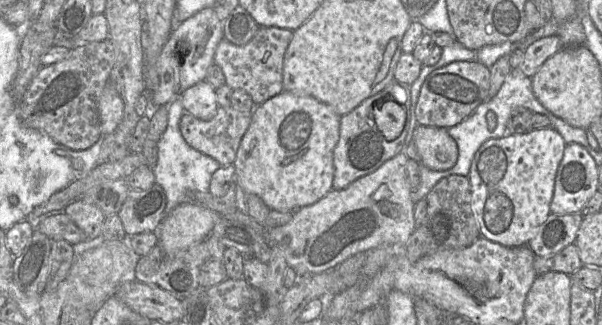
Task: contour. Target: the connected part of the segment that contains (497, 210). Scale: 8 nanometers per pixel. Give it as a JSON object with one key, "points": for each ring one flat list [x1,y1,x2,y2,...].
{"points":[[553,127,534,129,524,134,505,134,502,138,489,139,481,145,474,155,468,175,471,187,472,210,479,224,481,237,484,237,492,242,499,243,505,247,520,247,527,245,529,241,536,236,539,227,551,213,550,203,553,197,555,176,558,166,563,158,566,145,567,144,565,143,563,137]]}

